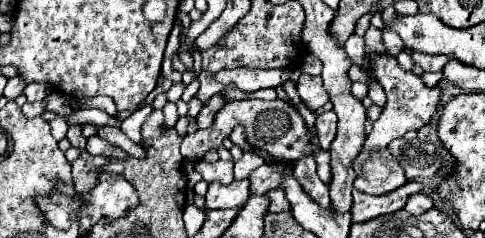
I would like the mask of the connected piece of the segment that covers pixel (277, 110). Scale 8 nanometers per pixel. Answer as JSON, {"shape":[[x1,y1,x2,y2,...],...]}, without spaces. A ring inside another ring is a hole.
{"shape":[[242,99,242,101,230,101,226,103,214,117,214,123,208,129,198,129,192,135,186,135,182,139,182,147,180,153,184,155,186,161,200,161,202,155,208,149,216,149,222,145,224,137,228,137,232,133,232,129,236,125,244,127,244,135,246,141,250,141,250,145,254,149,260,149,264,153,268,153,272,159,302,159,304,155,314,155,316,163,318,163,318,177,324,183,330,183,330,153,320,149,320,145,316,143,316,135,312,135,312,131,306,127,304,117,286,101,282,99,274,99,274,101,258,101,258,99]]}

